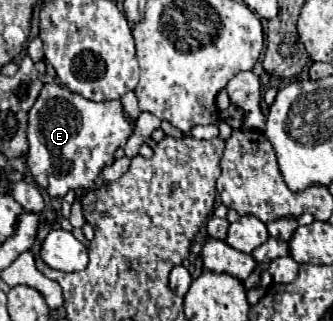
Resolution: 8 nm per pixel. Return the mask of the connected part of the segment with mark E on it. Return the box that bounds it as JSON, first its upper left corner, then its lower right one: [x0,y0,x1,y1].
[28,83,132,197]

